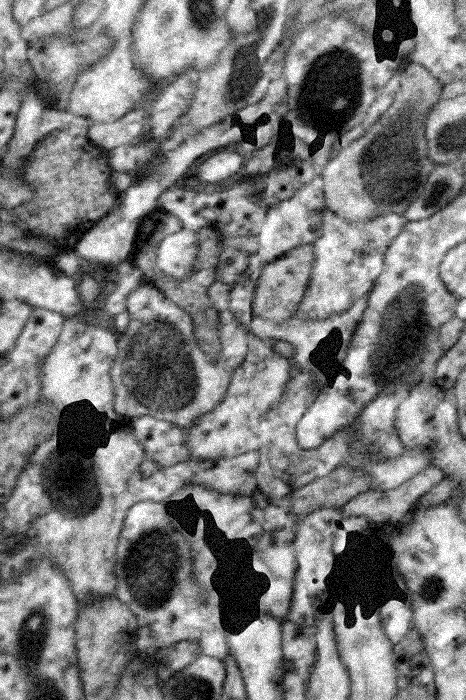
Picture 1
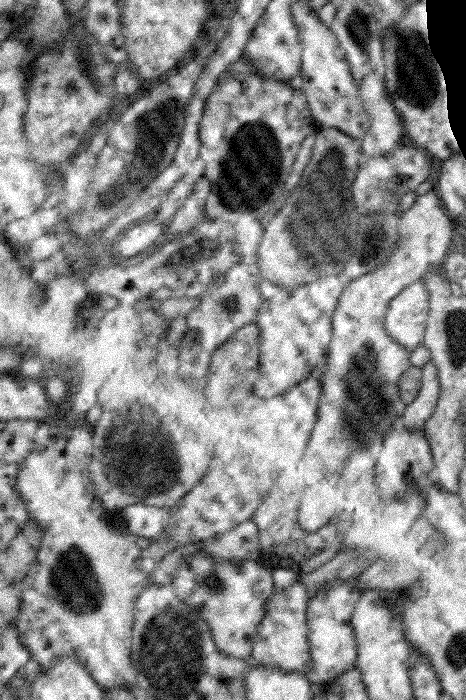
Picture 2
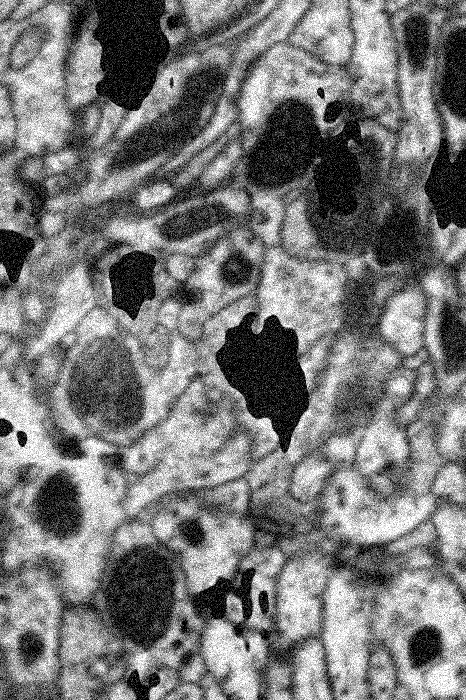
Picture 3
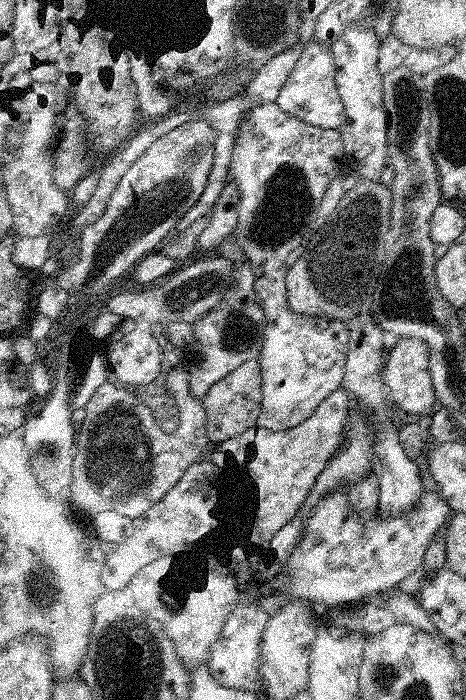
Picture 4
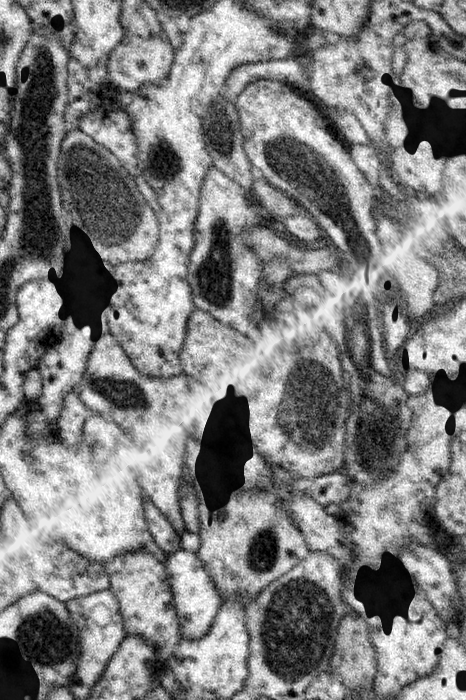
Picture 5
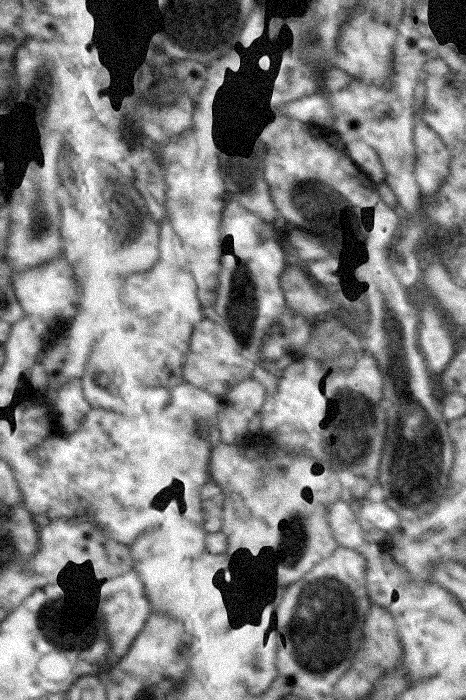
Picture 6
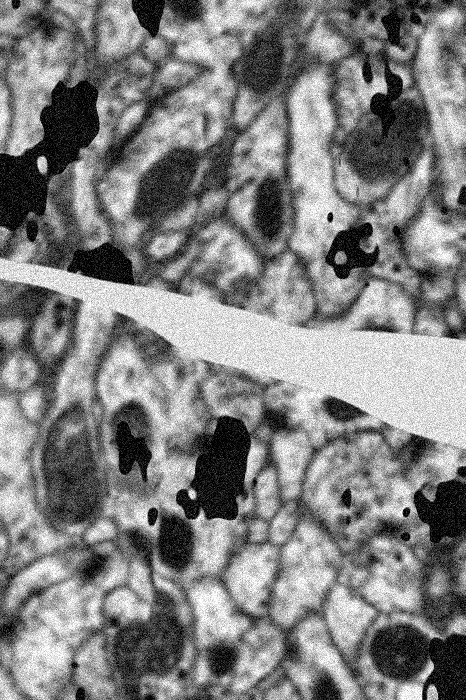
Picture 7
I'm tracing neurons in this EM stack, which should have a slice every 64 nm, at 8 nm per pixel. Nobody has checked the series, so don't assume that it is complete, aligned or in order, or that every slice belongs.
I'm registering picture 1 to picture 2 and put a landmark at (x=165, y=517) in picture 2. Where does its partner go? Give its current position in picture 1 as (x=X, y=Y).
(x=171, y=431)

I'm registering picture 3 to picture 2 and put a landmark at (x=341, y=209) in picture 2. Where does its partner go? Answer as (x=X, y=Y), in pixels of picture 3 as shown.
(x=366, y=201)

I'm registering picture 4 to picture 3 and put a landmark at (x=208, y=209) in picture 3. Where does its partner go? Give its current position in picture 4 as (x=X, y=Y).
(x=210, y=278)

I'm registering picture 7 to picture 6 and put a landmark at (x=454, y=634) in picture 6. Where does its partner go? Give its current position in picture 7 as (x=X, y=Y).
(x=36, y=638)

